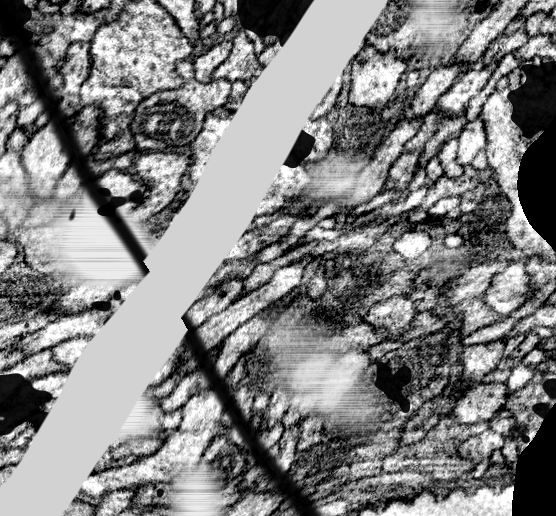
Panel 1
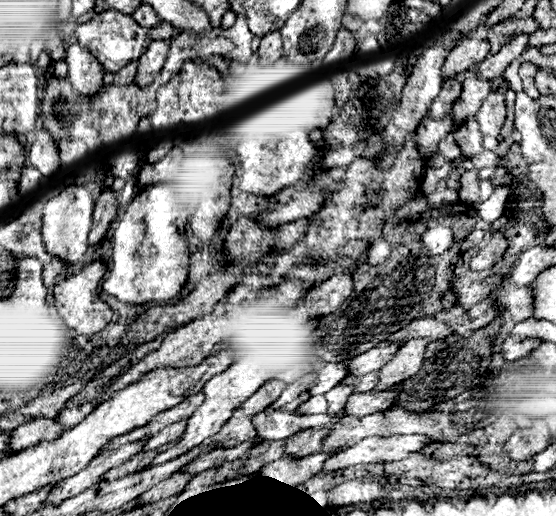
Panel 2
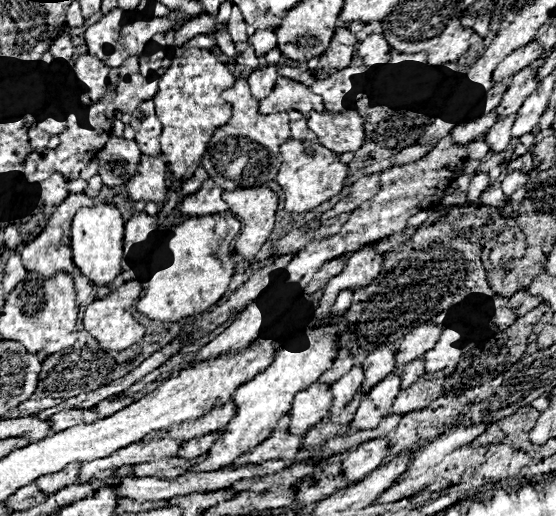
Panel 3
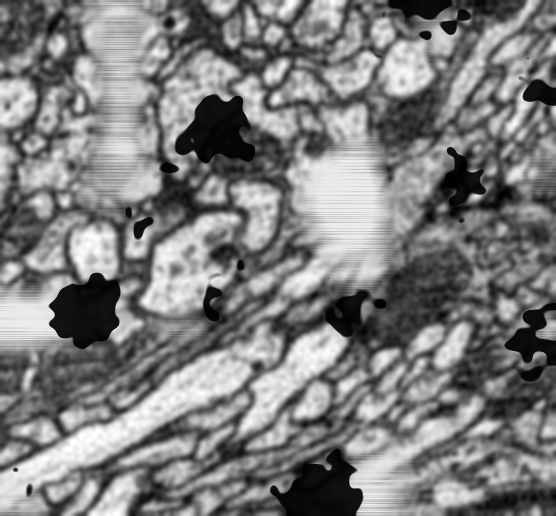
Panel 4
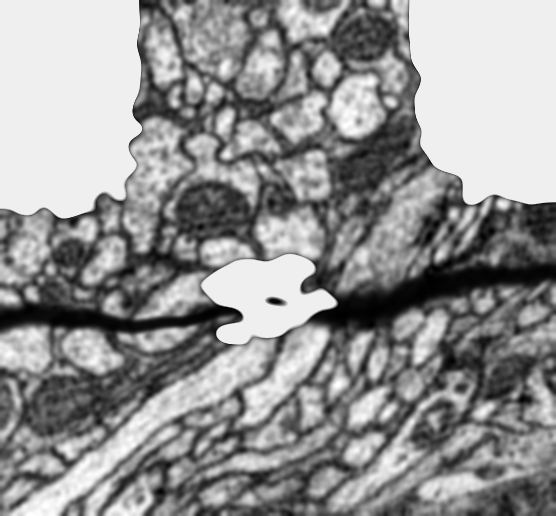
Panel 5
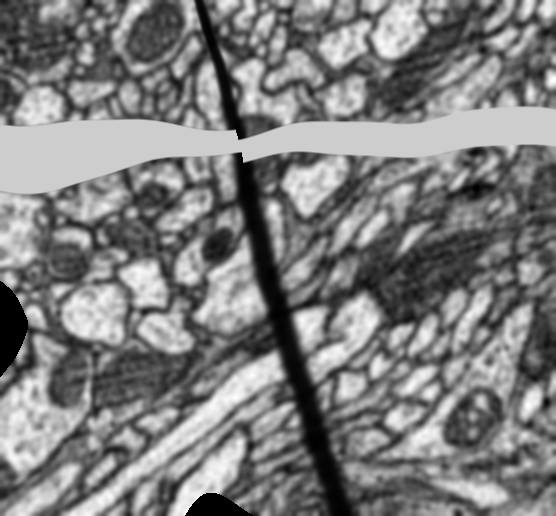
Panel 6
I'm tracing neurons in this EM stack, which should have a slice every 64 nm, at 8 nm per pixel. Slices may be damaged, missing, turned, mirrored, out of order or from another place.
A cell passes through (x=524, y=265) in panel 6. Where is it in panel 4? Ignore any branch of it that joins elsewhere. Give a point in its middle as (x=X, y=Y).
(x=507, y=309)

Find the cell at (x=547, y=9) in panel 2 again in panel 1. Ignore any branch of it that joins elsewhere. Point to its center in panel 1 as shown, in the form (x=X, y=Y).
(x=540, y=23)

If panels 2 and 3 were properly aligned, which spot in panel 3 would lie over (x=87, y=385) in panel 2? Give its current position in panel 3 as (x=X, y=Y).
(x=116, y=390)

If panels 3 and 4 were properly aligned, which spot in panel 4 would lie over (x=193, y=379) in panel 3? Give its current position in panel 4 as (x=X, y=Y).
(x=195, y=376)

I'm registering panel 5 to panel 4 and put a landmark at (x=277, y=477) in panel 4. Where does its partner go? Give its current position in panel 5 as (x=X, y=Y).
(x=268, y=485)

